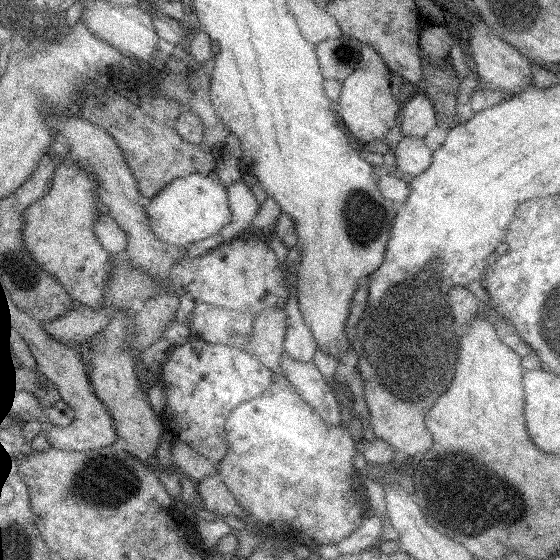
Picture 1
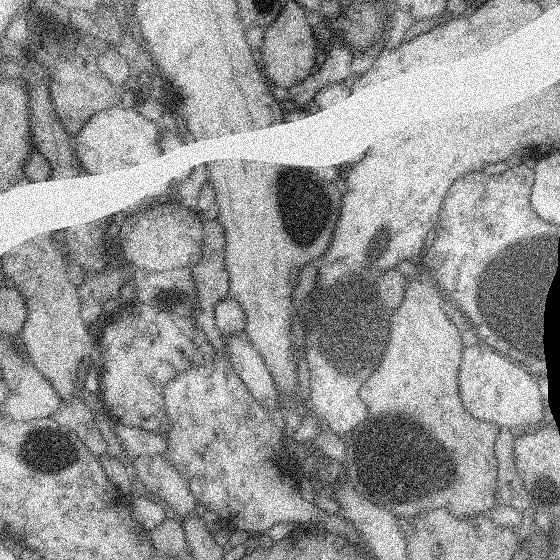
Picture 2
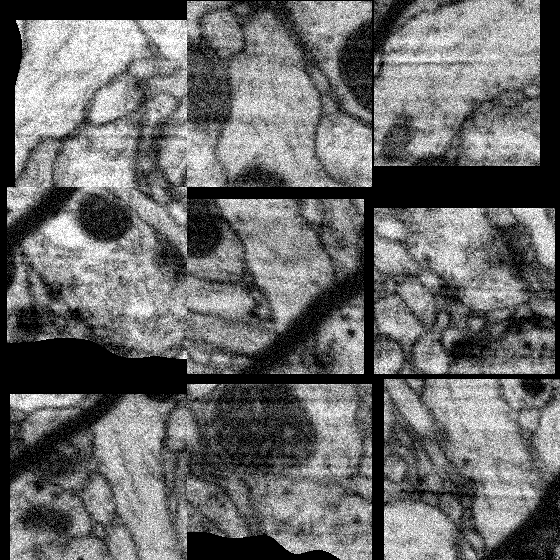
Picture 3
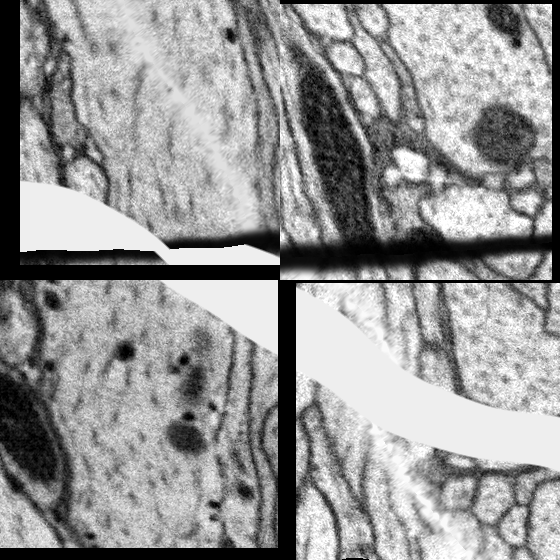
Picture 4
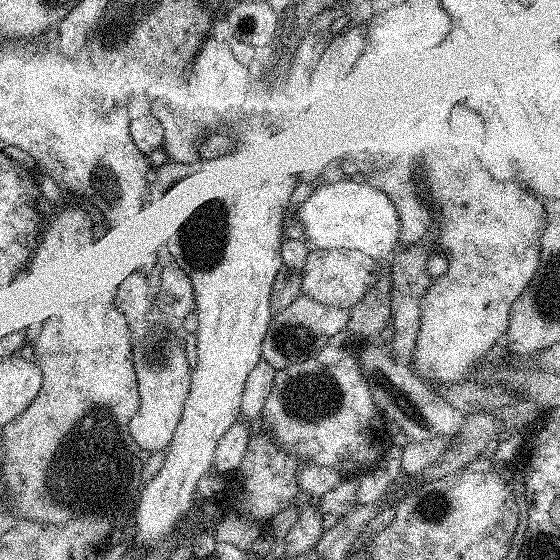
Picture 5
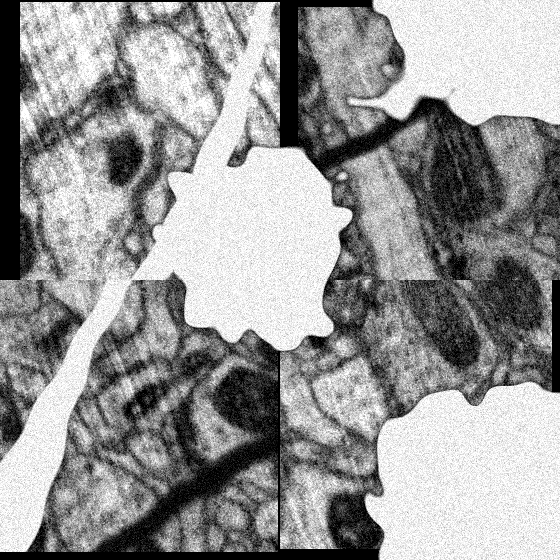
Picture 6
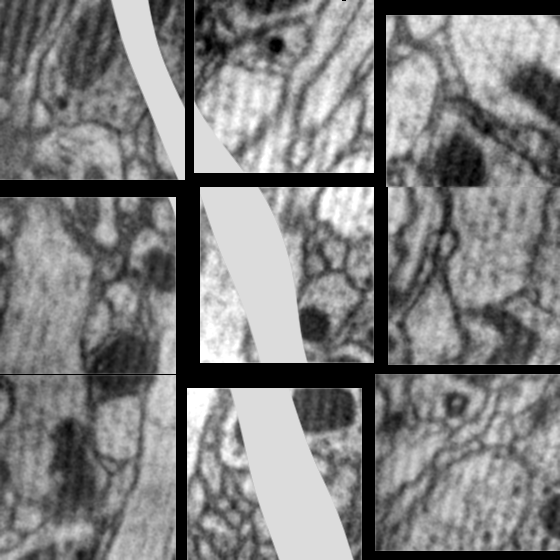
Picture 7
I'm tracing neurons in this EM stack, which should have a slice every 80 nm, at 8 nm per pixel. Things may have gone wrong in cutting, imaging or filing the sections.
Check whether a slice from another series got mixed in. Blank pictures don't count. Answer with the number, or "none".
4

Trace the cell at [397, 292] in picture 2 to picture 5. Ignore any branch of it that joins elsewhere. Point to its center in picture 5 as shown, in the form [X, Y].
[132, 301]

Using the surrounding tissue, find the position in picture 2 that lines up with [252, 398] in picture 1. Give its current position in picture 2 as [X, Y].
[184, 365]

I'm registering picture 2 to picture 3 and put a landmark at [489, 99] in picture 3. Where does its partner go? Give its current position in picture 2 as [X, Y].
[468, 173]

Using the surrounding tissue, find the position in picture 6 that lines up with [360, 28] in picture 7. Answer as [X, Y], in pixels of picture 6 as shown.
[232, 42]

